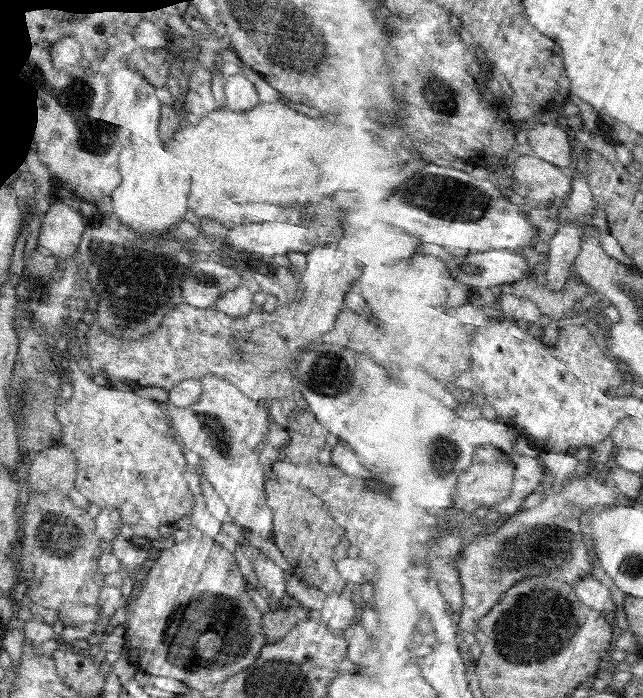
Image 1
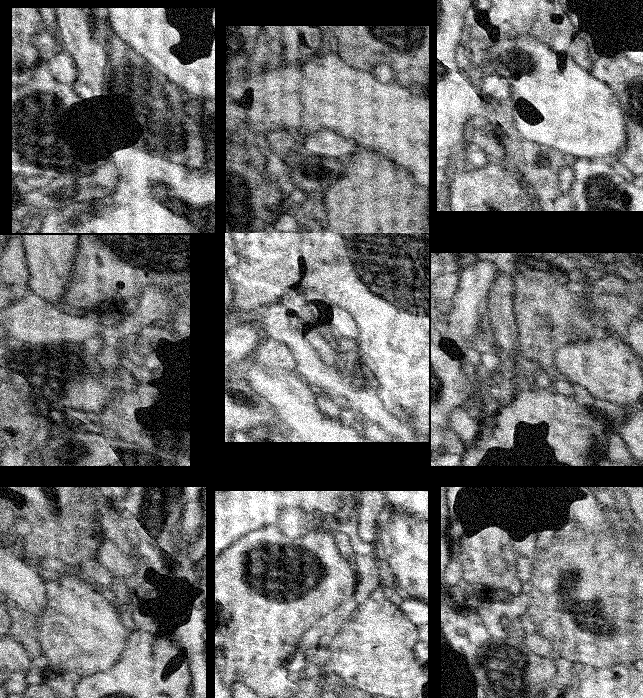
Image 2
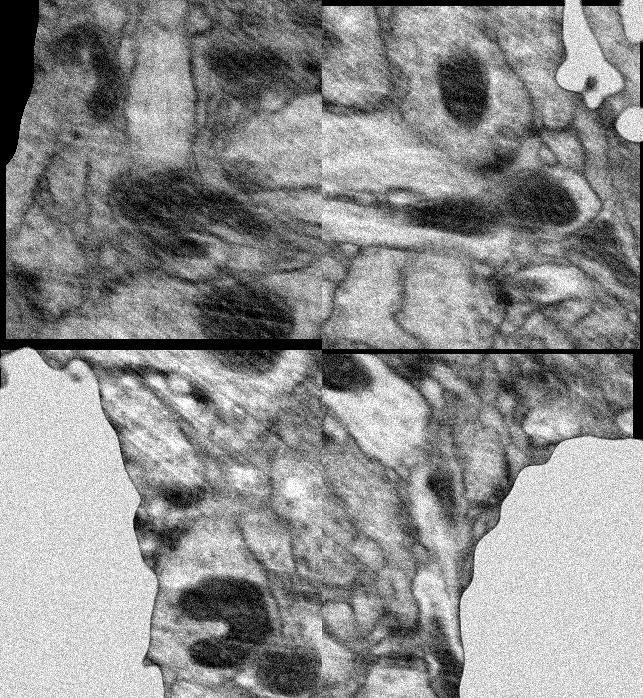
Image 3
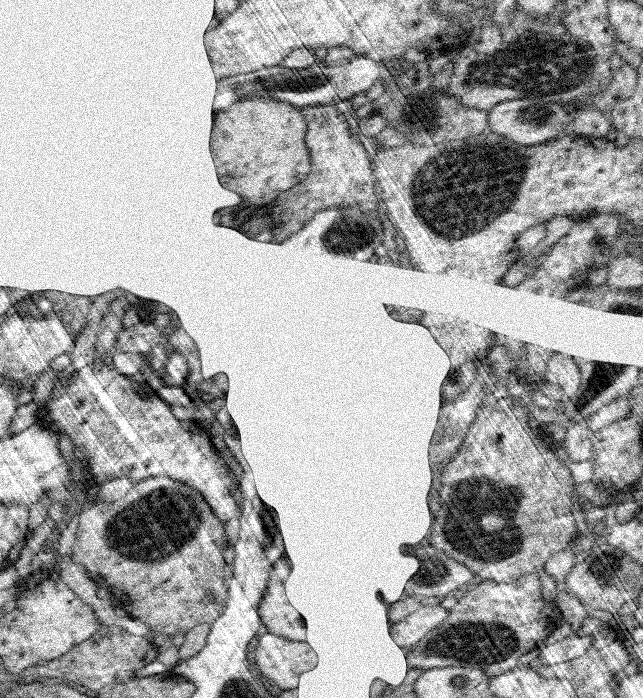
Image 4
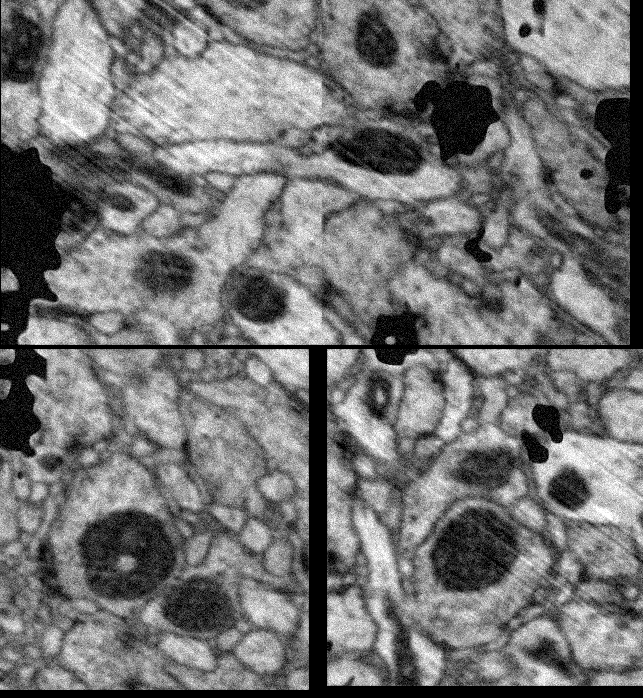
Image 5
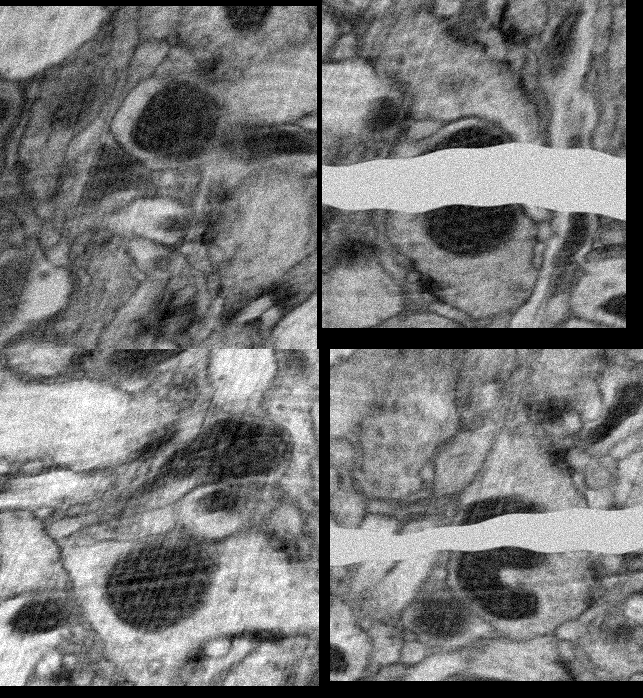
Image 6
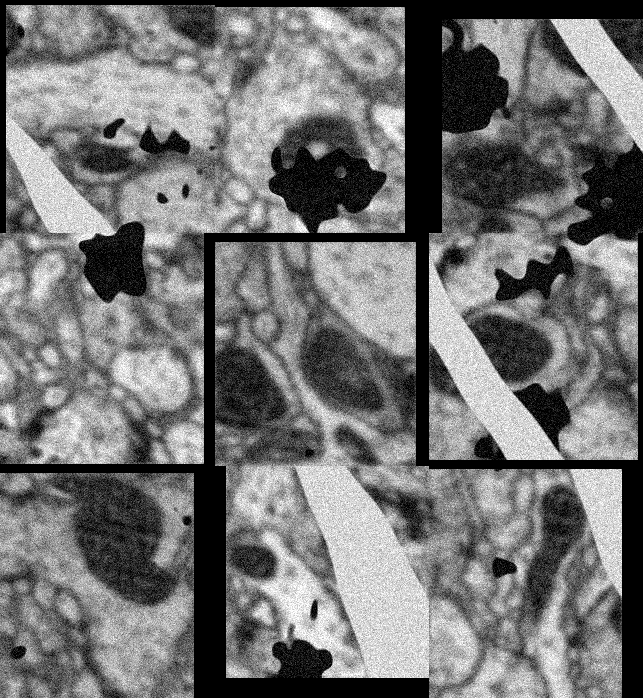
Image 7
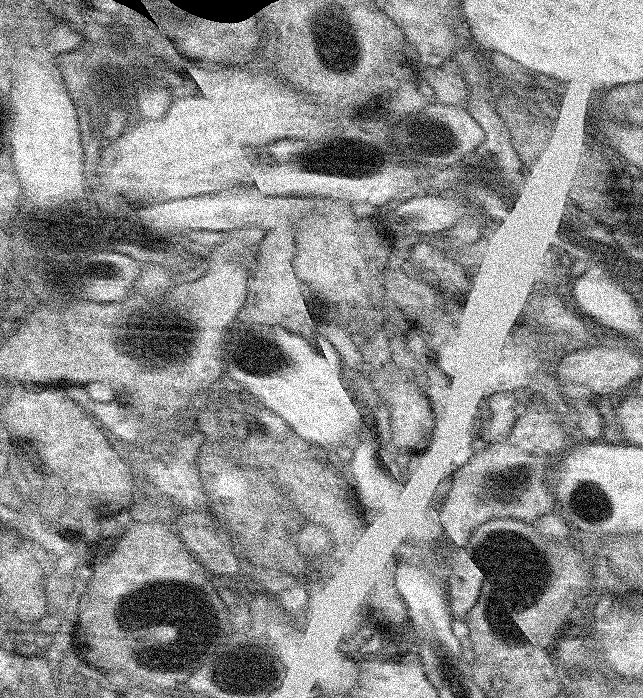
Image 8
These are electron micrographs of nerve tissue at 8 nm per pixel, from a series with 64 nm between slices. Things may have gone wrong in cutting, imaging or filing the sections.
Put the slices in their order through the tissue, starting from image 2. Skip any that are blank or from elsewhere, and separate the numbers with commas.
2, 7, 4, 6, 3, 8, 5, 1

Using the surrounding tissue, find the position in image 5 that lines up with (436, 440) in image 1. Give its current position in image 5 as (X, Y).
(371, 369)

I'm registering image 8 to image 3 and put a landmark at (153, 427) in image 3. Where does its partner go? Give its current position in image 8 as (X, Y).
(76, 438)

